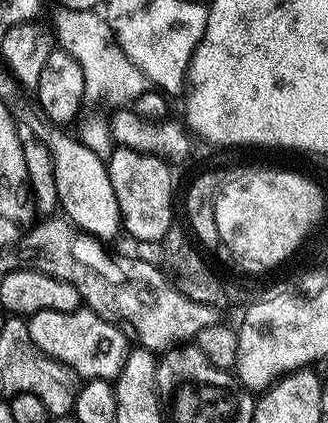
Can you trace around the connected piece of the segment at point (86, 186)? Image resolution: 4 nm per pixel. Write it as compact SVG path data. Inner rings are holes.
M48 120L44 126L40 126L40 130L35 130L32 134L50 154L54 190L63 208L61 211L84 233L92 234L103 242L110 242L116 234L119 235L122 223L107 165L69 131L66 133L63 130L65 129L59 123Z

